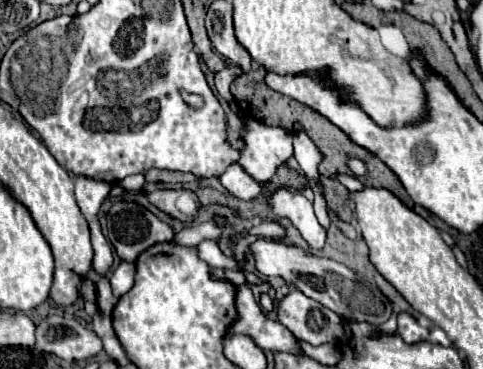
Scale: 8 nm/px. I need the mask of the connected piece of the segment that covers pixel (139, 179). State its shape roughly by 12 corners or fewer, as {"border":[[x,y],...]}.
{"border":[[142,173],[128,175],[120,187],[140,191],[146,183]]}

